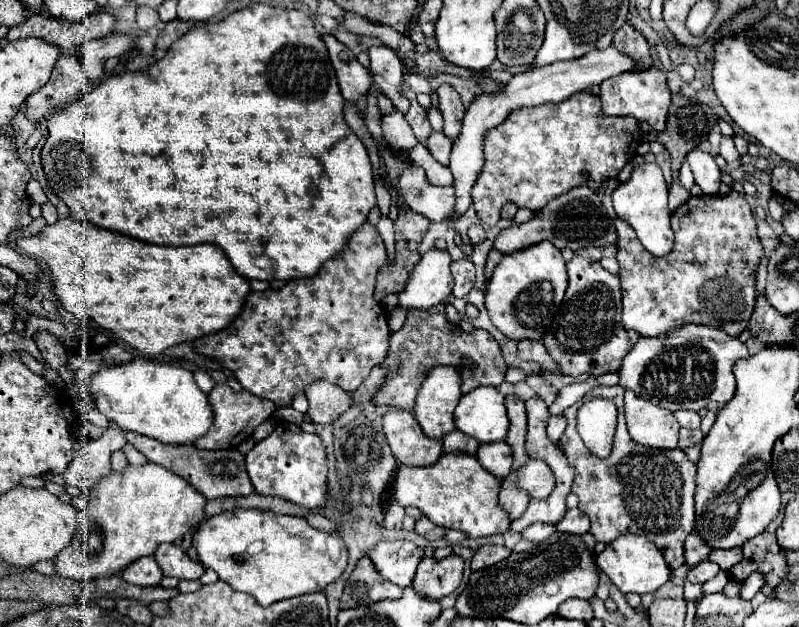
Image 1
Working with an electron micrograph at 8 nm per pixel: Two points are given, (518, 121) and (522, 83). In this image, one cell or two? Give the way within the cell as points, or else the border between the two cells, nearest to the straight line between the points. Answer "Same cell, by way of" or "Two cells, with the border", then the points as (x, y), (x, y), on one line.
Two cells, with the border (492, 129), (501, 125), (506, 120), (506, 117), (509, 117), (510, 113), (513, 113), (515, 110), (548, 104)

